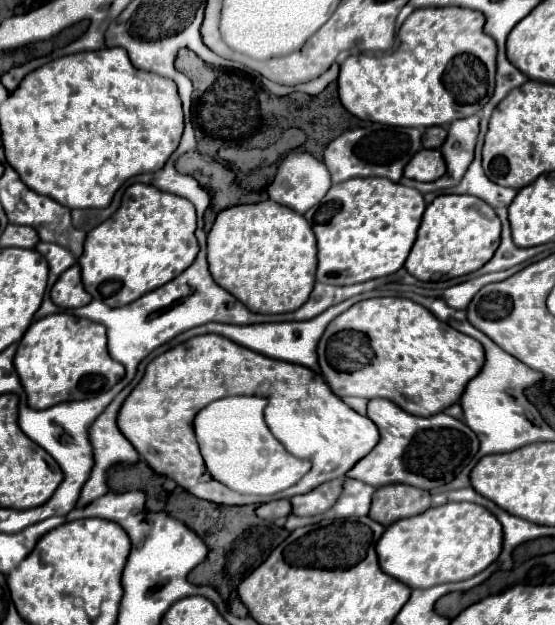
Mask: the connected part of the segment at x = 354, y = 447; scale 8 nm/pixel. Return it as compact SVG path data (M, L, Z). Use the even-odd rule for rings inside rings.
M221 335L191 337L189 341L179 343L177 347L155 357L147 365L139 385L121 405L117 425L155 473L173 479L191 495L219 505L265 503L269 497L235 493L215 481L205 469L193 431L193 419L199 409L227 395L259 395L269 399L265 409L269 429L273 429L273 435L289 453L309 459L313 465L301 483L271 499L291 499L295 495L309 493L325 481L343 477L379 443L377 425L343 403L343 399L329 389L321 375L295 363L265 357Z

